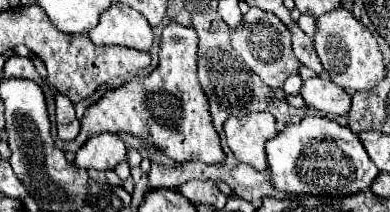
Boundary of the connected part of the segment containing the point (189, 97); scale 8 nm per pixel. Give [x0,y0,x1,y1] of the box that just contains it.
[63,22,223,164]

